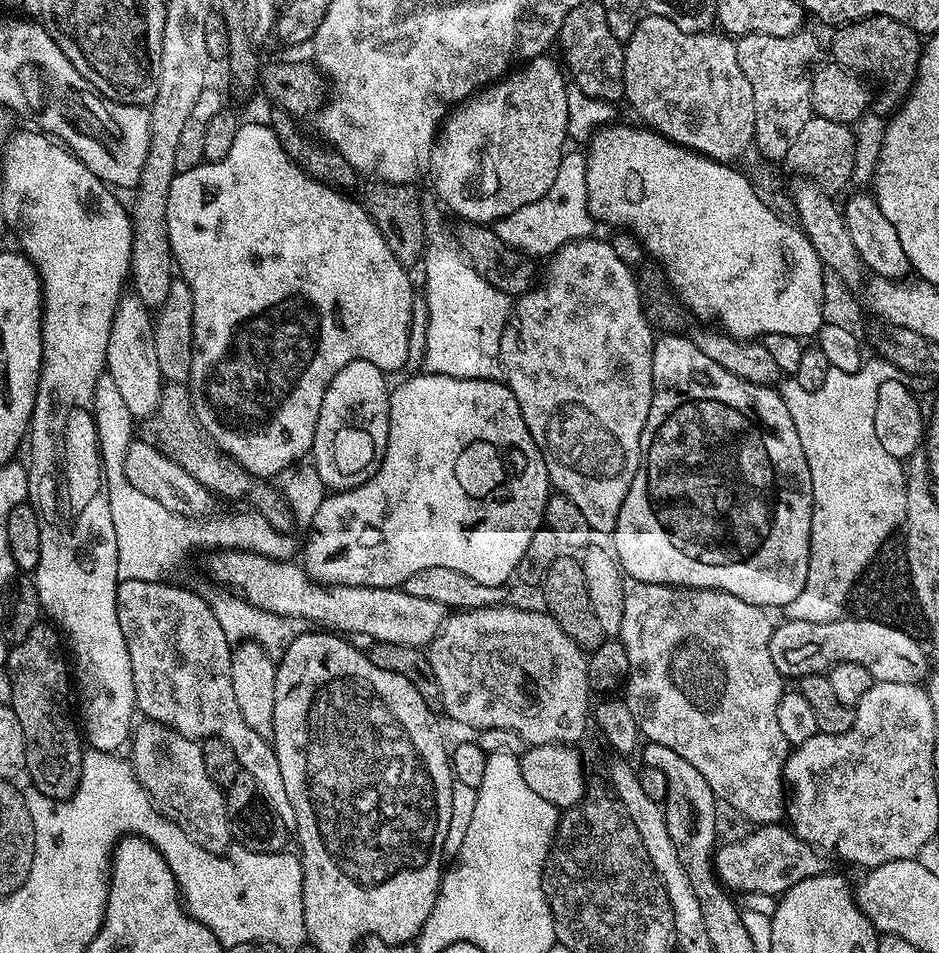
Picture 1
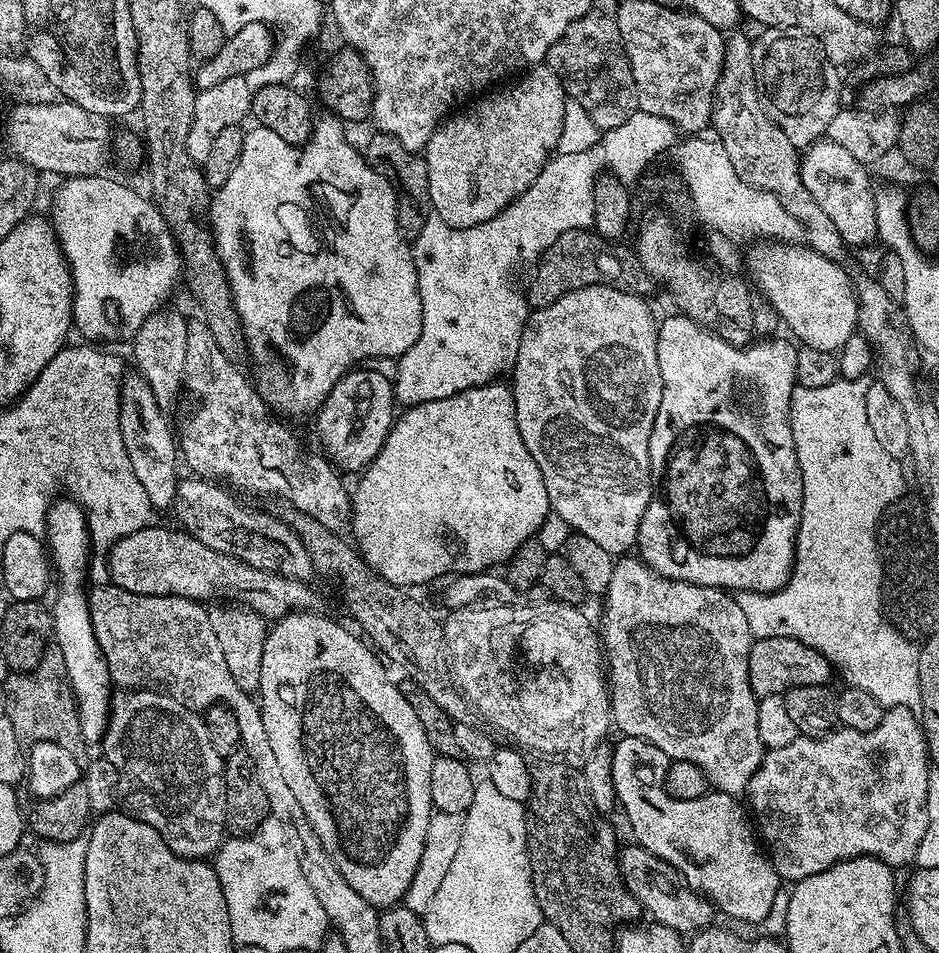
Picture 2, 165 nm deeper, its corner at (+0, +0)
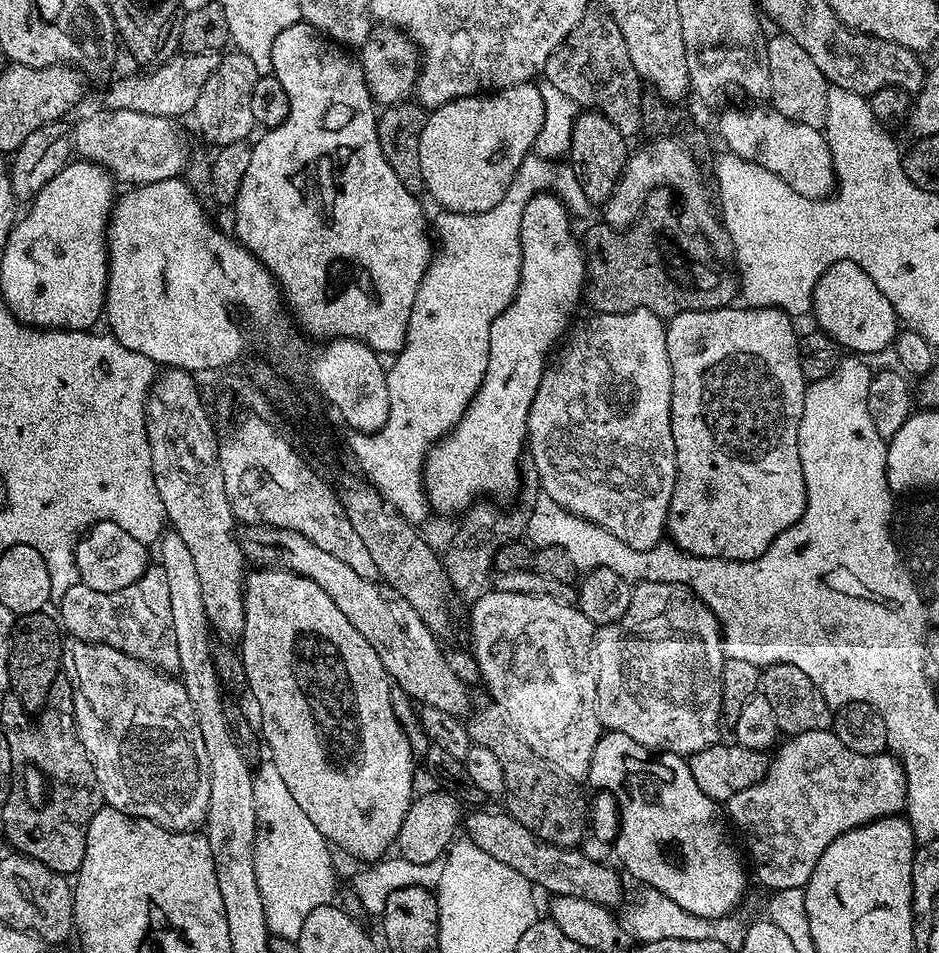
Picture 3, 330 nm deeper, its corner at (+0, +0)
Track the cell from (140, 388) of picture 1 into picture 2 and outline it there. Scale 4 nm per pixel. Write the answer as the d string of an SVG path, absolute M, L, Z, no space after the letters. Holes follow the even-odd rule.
M139 374L125 375L120 386L120 429L130 466L134 466L134 475L142 482L142 490L150 498L153 509L171 509L176 502L176 460L178 464L178 436L168 425L165 409L158 406L154 390Z

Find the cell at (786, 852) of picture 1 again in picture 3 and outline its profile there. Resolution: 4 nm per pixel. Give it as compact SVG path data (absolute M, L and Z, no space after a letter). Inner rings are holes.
M507 811L472 812L469 816L467 813L466 836L467 839L473 840L477 846L489 852L494 858L498 858L502 862L506 862L514 870L518 870L537 889L545 888L548 894L552 896L573 896L574 898L582 898L583 900L589 900L595 904L603 904L605 906L616 906L616 903L620 900L621 873L615 867L612 869L610 866L611 863L605 862L599 864L598 862L594 862L590 858L586 858L583 851L576 846L559 848L557 844L548 844L531 832L525 824L509 816Z

